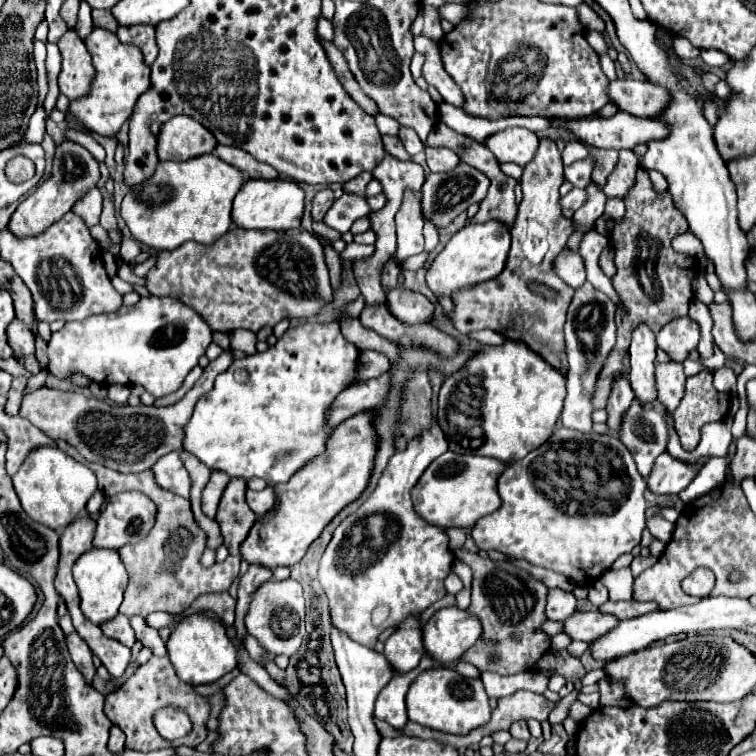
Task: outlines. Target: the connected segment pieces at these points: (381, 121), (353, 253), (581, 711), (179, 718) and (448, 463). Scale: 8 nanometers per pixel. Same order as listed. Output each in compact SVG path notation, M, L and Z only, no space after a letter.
M378 113L376 117L376 125L378 125L378 129L381 135L396 135L398 133L398 123L392 119L392 117L384 117L382 113Z
M350 243L344 251L344 259L368 259L374 253L374 245L360 245L360 243Z
M572 703L572 707L570 707L570 717L576 721L576 723L582 723L582 721L586 721L590 715L592 715L592 707L586 707L586 705L582 705L582 703Z
M164 707L154 715L154 725L158 729L158 733L168 739L174 741L178 737L184 737L190 733L192 723L188 719L188 715L176 707Z
M446 451L438 459L430 463L430 467L422 473L418 483L412 489L414 511L430 525L438 525L442 529L460 527L472 529L478 519L496 511L502 501L496 491L496 481L500 473L506 469L504 463L478 455L458 455Z

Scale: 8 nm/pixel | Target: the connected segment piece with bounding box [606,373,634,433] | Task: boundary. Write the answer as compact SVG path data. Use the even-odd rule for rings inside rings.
M622 373L616 375L616 383L614 383L614 387L612 387L612 393L610 393L608 405L606 405L610 433L616 433L616 431L618 431L622 413L628 409L628 405L630 405L632 399L634 399L634 393L632 393L632 387L628 385L626 375L622 375Z

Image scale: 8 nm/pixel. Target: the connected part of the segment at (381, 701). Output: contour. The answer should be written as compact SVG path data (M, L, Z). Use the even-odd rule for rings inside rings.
M423 656L418 669L414 669L412 673L406 673L402 677L392 677L392 681L376 697L374 717L390 723L396 729L402 729L406 725L406 721L408 721L406 705L404 705L404 695L406 695L410 683L414 681L412 677L416 677L416 673L420 673L420 671L433 667L434 664L435 661L431 657Z

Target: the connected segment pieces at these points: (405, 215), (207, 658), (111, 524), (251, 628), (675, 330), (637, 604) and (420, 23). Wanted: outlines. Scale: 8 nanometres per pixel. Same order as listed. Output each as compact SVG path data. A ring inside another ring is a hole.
M404 193L404 205L400 205L400 213L396 213L396 235L398 235L396 261L402 261L410 255L424 251L422 225L424 217L420 209L420 195Z
M190 615L184 617L170 633L166 641L168 657L176 669L176 675L180 681L188 685L202 685L202 683L214 683L222 675L230 673L236 667L236 649L232 641L228 639L224 627L204 615Z
M136 491L116 493L114 497L108 499L104 511L98 515L98 521L96 521L98 527L96 527L94 547L120 549L126 543L136 543L136 541L146 537L146 533L154 525L154 517L156 517L156 505L144 493L136 493Z
M294 579L284 581L266 581L252 593L252 601L248 613L244 617L244 625L252 637L270 653L270 655L286 655L290 657L302 643L304 637L304 591L302 585Z
M678 317L676 321L668 321L664 329L656 335L656 343L660 349L668 351L674 361L684 361L692 349L696 349L700 341L700 325L690 317Z
M608 601L600 607L602 613L612 613L618 619L636 619L636 617L642 617L642 615L658 611L658 609L660 607L656 603L644 603L644 601L618 601L618 603Z
M424 5L416 17L416 21L412 23L412 33L414 35L426 35L432 41L440 41L440 37L444 37L444 31L440 27L440 15L436 7Z

